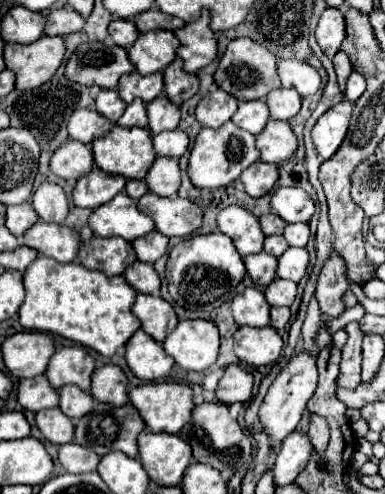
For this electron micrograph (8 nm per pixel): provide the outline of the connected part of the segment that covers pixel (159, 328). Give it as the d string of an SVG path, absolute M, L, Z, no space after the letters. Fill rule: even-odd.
M137 294L137 302L133 304L133 314L141 320L141 328L159 344L173 332L177 326L177 316L173 306L159 296Z

